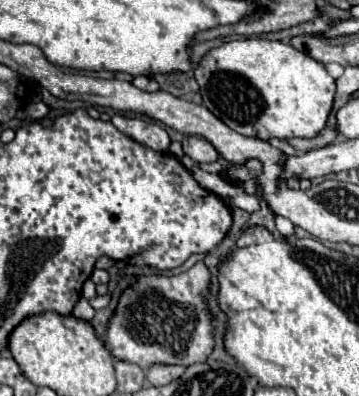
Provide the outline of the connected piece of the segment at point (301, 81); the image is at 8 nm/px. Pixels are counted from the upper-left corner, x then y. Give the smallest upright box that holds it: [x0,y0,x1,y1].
[194,39,336,139]

